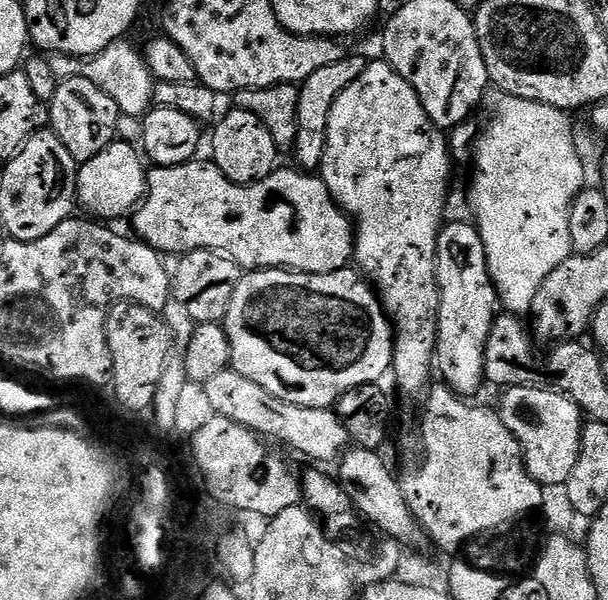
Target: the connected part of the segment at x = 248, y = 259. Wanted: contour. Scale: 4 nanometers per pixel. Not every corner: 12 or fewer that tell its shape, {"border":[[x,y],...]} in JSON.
{"border":[[154,167],[133,232],[163,255],[331,273],[354,223],[321,176]]}

